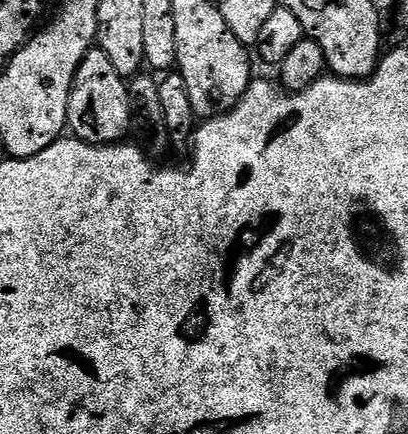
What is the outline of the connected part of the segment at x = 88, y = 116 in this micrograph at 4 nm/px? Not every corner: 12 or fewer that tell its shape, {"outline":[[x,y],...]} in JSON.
{"outline":[[90,49],[68,95],[69,132],[112,145],[130,129],[127,78]]}

